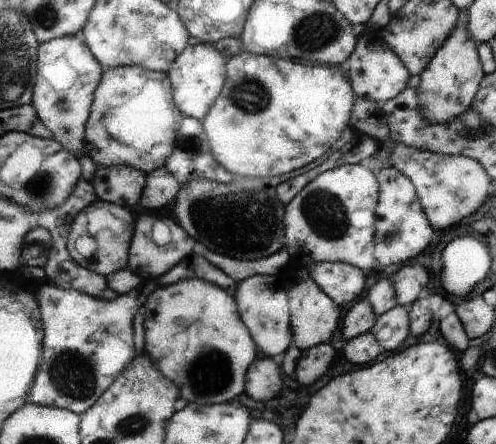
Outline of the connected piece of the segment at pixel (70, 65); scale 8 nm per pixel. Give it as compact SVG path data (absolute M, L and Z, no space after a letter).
M80 34L40 44L40 78L36 82L32 106L36 106L42 122L54 132L54 138L74 154L86 148L88 120L92 118L92 106L102 78L104 66Z

